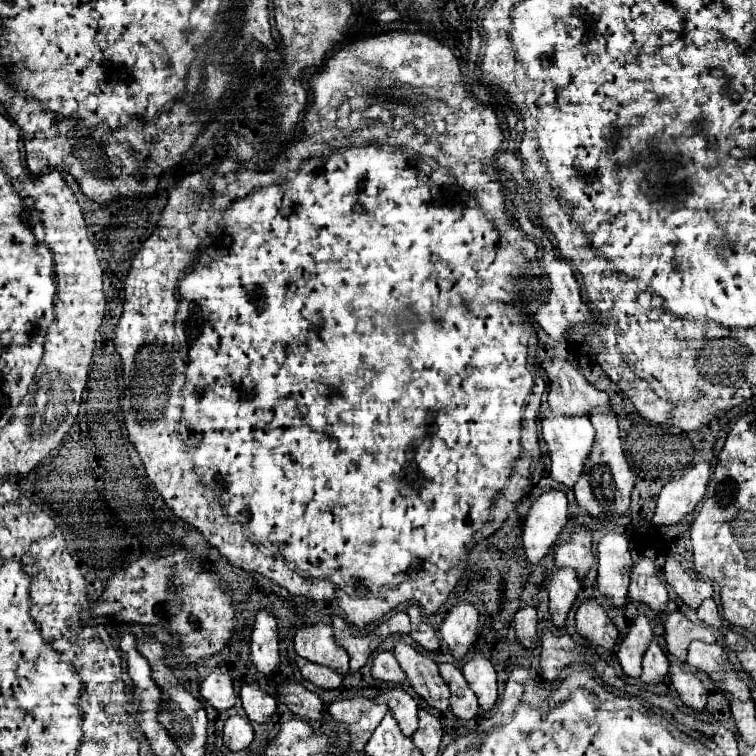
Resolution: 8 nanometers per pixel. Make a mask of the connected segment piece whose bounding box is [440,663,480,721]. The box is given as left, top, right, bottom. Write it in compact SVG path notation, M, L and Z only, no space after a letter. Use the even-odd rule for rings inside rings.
M442 663L440 665L440 675L444 677L446 685L452 691L452 697L450 697L450 709L452 709L452 713L458 719L462 719L462 721L478 717L478 713L480 713L478 699L476 699L474 691L468 687L462 671L458 667L450 665L450 663Z

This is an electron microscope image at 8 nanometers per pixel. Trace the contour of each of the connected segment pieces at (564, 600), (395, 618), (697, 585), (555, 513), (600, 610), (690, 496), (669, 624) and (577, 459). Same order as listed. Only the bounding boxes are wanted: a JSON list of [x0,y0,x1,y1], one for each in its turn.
[[550,569,580,627],[386,611,410,635],[664,555,712,611],[524,491,568,565],[576,601,618,649],[652,461,710,527],[664,611,716,663],[542,411,596,489]]

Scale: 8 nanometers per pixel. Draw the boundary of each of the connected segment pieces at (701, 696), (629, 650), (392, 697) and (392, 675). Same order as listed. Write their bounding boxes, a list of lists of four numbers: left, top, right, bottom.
[[670,665,708,711],[618,613,652,677],[376,689,418,737],[372,651,406,683]]

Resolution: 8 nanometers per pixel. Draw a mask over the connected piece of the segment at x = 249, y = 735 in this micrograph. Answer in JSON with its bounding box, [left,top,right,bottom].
[224,715,254,751]

